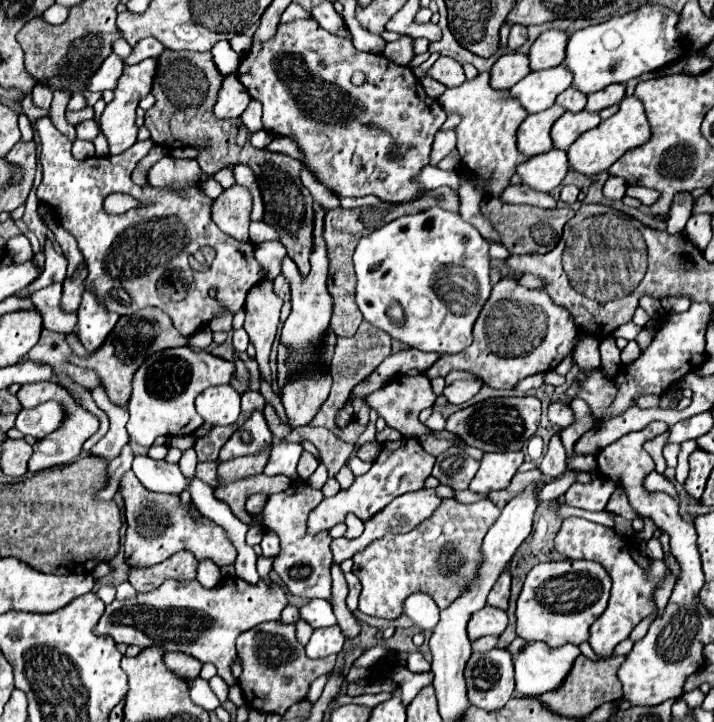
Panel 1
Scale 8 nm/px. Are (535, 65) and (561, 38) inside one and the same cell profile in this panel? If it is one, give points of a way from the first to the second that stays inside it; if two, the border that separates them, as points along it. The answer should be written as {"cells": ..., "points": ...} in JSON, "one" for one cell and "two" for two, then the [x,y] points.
{"cells":"one","points":[[544,50]]}

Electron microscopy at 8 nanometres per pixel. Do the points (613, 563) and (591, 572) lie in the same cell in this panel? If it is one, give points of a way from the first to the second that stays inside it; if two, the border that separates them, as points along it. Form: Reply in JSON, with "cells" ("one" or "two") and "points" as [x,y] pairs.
{"cells":"two","points":[[567,560],[596,561],[596,563],[600,563],[606,569],[613,583],[610,600],[606,609]]}

